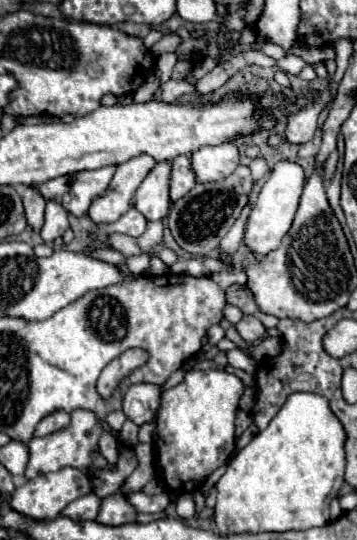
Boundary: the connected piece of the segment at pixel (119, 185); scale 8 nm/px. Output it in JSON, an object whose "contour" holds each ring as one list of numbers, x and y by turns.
{"contour":[[141,154,141,158,131,158,129,162,117,166,111,184,107,186,103,196,93,200,87,216,95,224,115,222,121,214,125,214,125,210,131,208,131,198,135,196,137,186,153,166,155,162,147,154]]}

